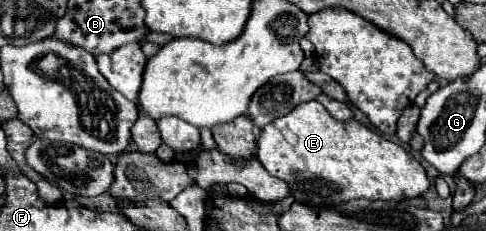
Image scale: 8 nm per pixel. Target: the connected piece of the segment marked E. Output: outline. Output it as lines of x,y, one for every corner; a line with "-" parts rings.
317,102
299,104
287,116
273,120
271,124
263,126
257,138
257,152
255,156
263,164
263,168
285,180
293,188
293,196
303,204
337,204
351,198
367,198
367,200
395,200
401,202
405,198
421,196
429,188
429,178
425,168
399,144
387,140
385,136
377,134
375,130
367,128
363,122
351,120
335,120
329,112

